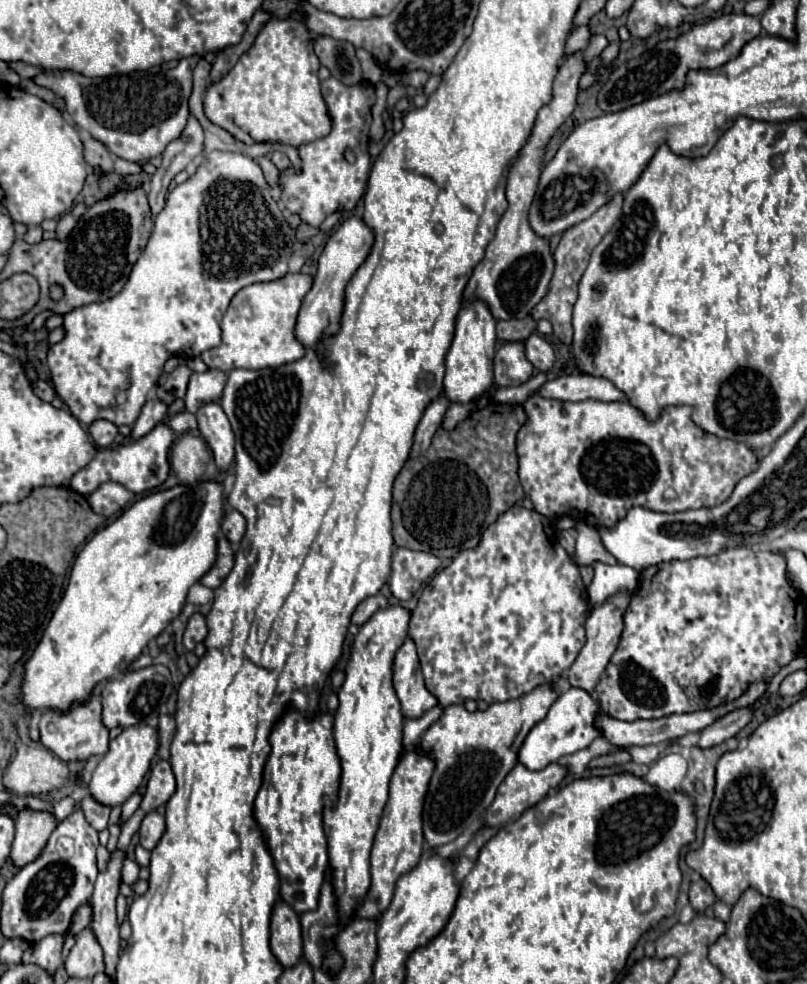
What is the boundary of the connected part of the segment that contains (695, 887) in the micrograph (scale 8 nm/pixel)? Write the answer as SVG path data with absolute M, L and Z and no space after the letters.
M704 878L692 882L692 886L690 886L690 904L694 906L696 912L704 912L708 906L714 904L714 900L716 900L716 896L714 896L710 884Z

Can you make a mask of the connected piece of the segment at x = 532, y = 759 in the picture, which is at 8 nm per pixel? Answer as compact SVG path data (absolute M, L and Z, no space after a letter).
M570 688L562 692L558 700L552 704L552 708L548 710L548 716L542 722L538 722L526 736L518 752L518 762L522 762L528 770L542 770L548 764L560 760L562 756L588 748L592 740L602 736L594 726L594 718L598 718L598 714L602 714L602 708L598 706L598 700L592 698L590 692L582 688Z

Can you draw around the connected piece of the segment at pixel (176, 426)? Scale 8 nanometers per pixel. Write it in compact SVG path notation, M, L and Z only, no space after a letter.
M180 412L180 414L174 414L168 418L166 422L178 436L180 434L186 434L186 432L194 432L198 428L196 424L196 418L190 414L190 412Z

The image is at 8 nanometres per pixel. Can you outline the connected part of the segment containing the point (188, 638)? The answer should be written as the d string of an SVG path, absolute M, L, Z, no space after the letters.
M200 612L192 614L188 620L188 626L186 626L186 632L184 632L184 648L194 650L194 646L198 642L204 642L206 634L208 634L208 630L206 630L204 614L200 614Z

